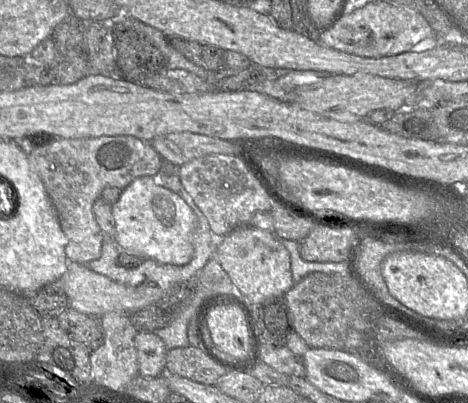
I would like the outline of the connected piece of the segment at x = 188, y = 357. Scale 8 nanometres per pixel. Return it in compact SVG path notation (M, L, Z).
M188 346L167 351L165 372L216 386L226 369L215 363L201 348Z

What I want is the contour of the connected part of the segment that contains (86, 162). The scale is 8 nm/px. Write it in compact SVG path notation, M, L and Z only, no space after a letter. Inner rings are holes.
M49 134L48 140L44 143L30 144L29 147L33 147L28 154L29 161L45 186L61 229L67 238L65 254L69 261L80 264L97 260L102 254L105 235L94 217L93 204L100 197L103 189L107 186L124 189L136 178L153 177L159 172L163 162L150 142L129 135L71 139L55 138Z

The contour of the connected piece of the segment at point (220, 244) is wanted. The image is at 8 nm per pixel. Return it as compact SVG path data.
M252 225L240 226L217 238L215 258L238 289L234 297L249 309L252 309L250 304L258 304L269 297L284 296L293 286L289 251L273 231Z

